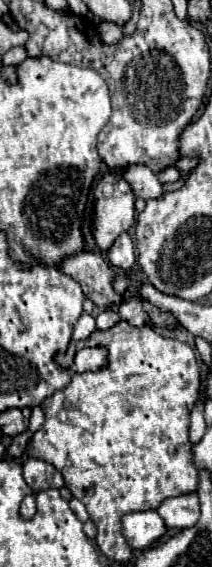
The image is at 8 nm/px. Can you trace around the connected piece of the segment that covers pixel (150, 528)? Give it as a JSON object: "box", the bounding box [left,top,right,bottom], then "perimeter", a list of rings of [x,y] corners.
{"box":[123,510,165,550],"perimeter":[[[155,510],[131,512],[123,516],[123,536],[131,548],[143,550],[165,534],[165,524]]]}

